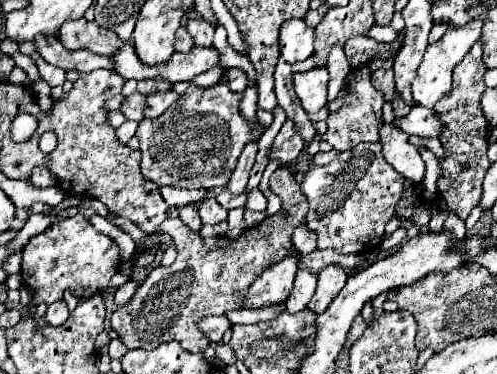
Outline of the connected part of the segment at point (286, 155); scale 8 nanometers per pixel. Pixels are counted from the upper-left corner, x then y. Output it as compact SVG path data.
M287 120L273 140L273 146L269 152L269 162L279 160L279 164L291 164L299 156L303 146L305 144L303 144L303 140L299 140L299 134L293 130L291 120Z

